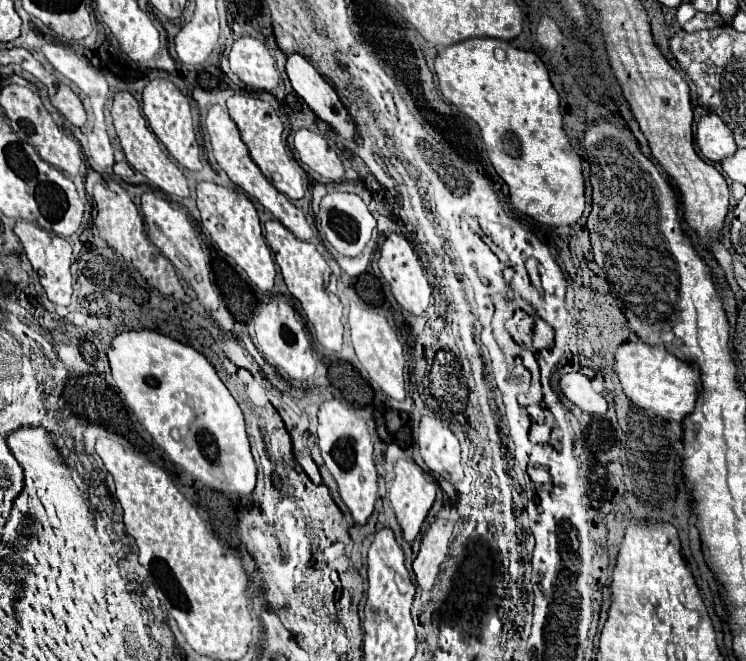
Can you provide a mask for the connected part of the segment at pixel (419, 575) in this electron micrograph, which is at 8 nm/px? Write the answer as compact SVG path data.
M436 520L430 524L426 534L422 536L420 552L412 564L418 586L426 586L428 590L428 578L438 578L440 564L448 556L448 546L452 540L452 524L448 520Z

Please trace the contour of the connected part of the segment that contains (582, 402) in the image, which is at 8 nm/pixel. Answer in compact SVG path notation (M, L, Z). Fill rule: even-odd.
M580 372L564 374L560 378L560 390L568 400L572 400L584 412L606 414L606 410L608 410L608 404L604 400L604 396L594 392L590 380Z

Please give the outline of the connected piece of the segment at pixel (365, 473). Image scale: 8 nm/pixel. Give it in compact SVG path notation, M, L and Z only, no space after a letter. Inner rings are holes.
M344 398L326 400L318 410L318 422L318 446L330 474L338 484L338 492L352 512L352 518L358 524L366 524L366 520L374 512L374 504L378 498L378 474L374 468L374 446L368 426L362 418L356 416L354 408Z

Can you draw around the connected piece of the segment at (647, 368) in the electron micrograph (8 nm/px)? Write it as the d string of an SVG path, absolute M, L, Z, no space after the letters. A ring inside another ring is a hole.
M624 342L616 350L614 370L622 384L622 392L630 398L638 408L652 412L664 420L680 422L688 412L692 412L700 378L696 366L690 366L670 354L664 346L648 346L644 342Z

